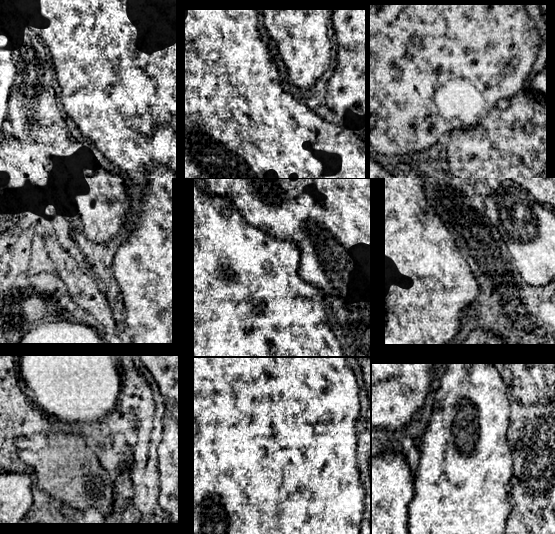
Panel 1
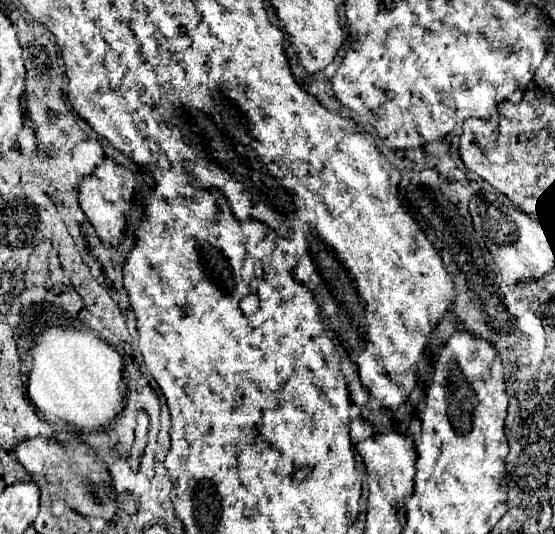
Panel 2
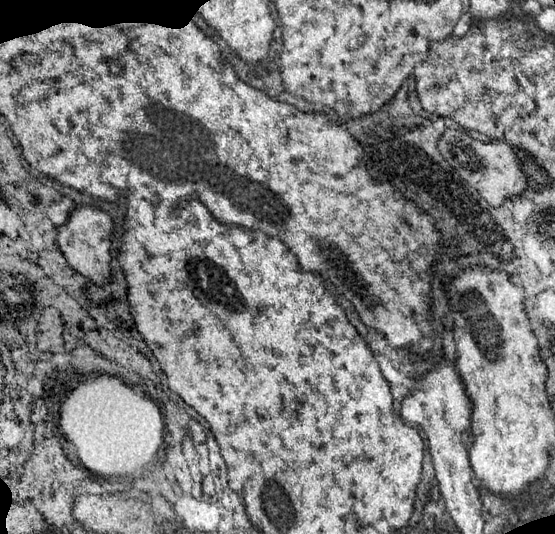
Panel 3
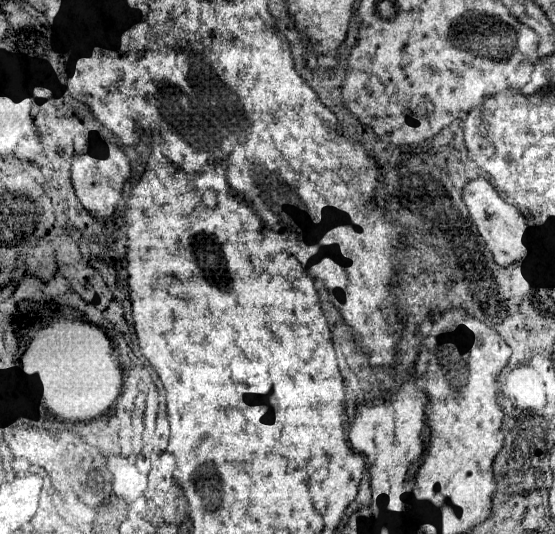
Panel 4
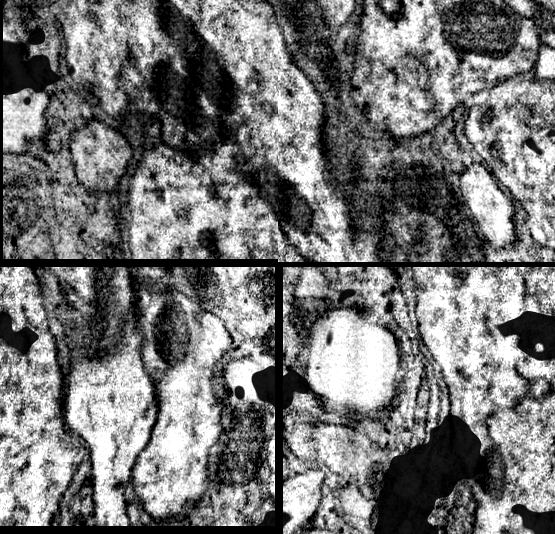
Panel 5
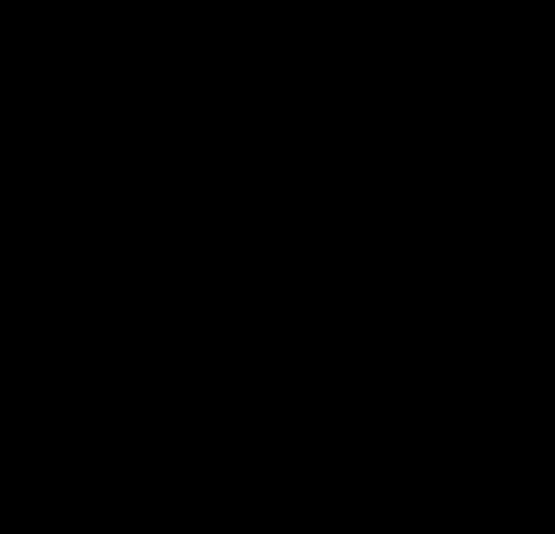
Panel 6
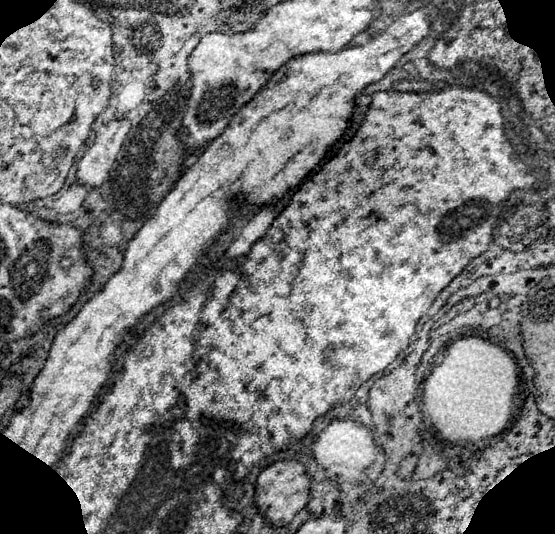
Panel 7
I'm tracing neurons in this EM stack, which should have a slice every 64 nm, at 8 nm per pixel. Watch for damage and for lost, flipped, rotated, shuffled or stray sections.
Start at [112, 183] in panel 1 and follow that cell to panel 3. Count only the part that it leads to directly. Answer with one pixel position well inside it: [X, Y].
[86, 240]

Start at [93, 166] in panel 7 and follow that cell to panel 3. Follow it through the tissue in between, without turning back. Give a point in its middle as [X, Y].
[494, 170]

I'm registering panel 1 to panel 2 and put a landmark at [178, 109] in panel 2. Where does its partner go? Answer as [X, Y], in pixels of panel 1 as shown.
[169, 109]

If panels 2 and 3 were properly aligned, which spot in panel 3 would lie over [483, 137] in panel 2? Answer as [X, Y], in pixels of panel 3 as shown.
[436, 83]

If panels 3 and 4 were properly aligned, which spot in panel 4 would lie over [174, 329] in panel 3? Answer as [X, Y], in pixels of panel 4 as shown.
[161, 296]

